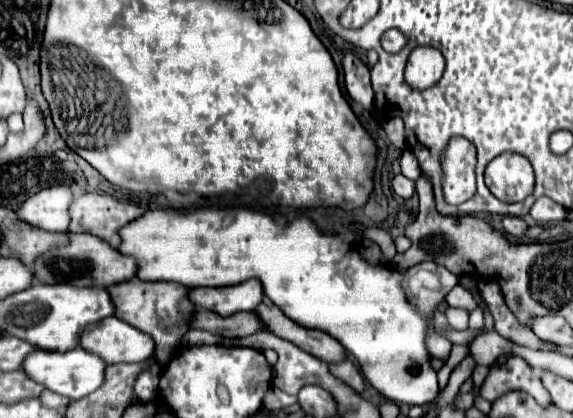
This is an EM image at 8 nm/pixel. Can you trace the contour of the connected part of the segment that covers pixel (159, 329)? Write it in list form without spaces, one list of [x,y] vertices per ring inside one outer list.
[[[129,279],[123,283],[115,283],[107,289],[111,303],[113,303],[113,315],[135,329],[147,333],[155,345],[157,345],[157,361],[159,363],[169,363],[173,357],[181,337],[189,329],[189,319],[195,307],[187,299],[187,287],[181,287],[179,283],[165,283],[165,281],[141,281],[141,279]]]

